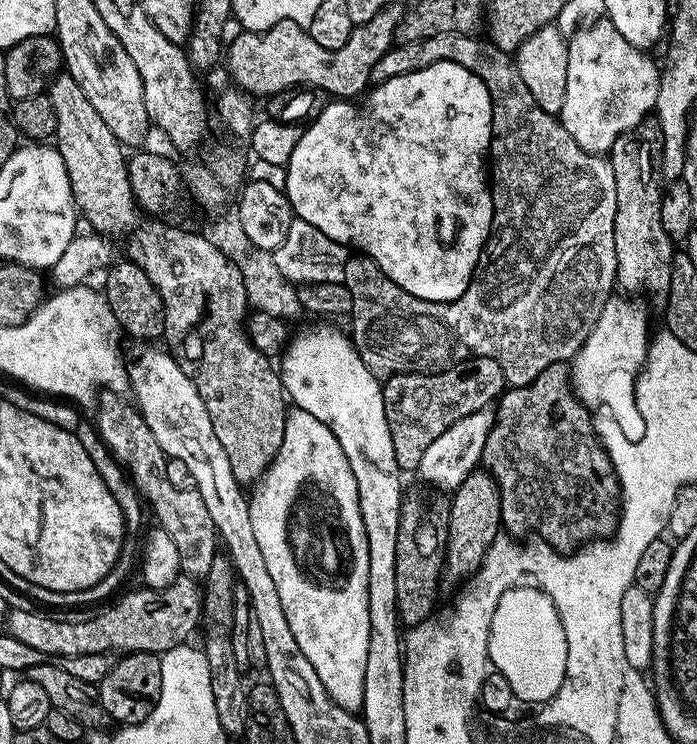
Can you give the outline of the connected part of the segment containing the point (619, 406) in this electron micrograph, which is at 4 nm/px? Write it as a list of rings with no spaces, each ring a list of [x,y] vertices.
[[[624,294],[609,296],[598,322],[594,322],[594,330],[572,357],[570,367],[576,397],[589,410],[607,412],[630,439],[641,440],[646,422],[638,399],[638,377],[648,359],[650,332],[648,336],[648,312],[636,300]]]

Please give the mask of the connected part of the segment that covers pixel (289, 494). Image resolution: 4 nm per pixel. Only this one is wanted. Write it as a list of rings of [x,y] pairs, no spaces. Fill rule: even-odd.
[[[293,407],[289,411],[286,418],[286,430],[282,438],[282,446],[278,450],[278,454],[272,459],[272,464],[265,472],[263,480],[259,481],[258,489],[260,492],[251,493],[248,505],[250,506],[250,523],[254,526],[254,535],[258,538],[258,547],[262,550],[262,558],[266,562],[267,568],[270,569],[270,578],[274,578],[274,586],[278,590],[278,598],[282,598],[282,610],[286,614],[286,622],[290,626],[290,634],[294,634],[294,642],[298,642],[298,650],[302,650],[302,654],[306,654],[306,658],[310,658],[310,666],[314,666],[314,670],[318,670],[318,678],[322,678],[322,686],[326,686],[326,690],[334,698],[338,698],[338,702],[343,708],[349,710],[359,709],[362,702],[362,686],[364,685],[364,675],[366,674],[366,650],[370,648],[370,614],[368,613],[368,591],[366,590],[366,570],[368,569],[368,551],[366,550],[366,530],[362,526],[362,514],[358,506],[358,482],[354,482],[354,470],[350,470],[350,462],[346,462],[346,454],[342,454],[342,446],[338,446],[338,438],[334,438],[332,431],[322,422],[318,422],[318,418],[314,418],[314,414],[310,414],[306,410]],[[330,492],[340,498],[340,506],[342,506],[342,514],[344,520],[334,520],[334,512],[332,510],[318,510],[314,508],[314,500],[312,498],[320,498],[320,504],[332,504],[330,502]],[[316,552],[354,552],[354,558],[340,558],[340,560],[324,560],[324,562],[316,562],[314,556]],[[320,578],[330,578],[338,580],[338,582],[350,582],[346,584],[346,588],[338,588],[336,592],[330,592],[332,584],[318,584],[316,588],[310,588],[308,584],[316,584]]]

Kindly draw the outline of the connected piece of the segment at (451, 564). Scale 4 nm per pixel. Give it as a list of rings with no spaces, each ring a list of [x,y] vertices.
[[[487,470],[471,472],[451,493],[448,504],[448,534],[444,546],[444,570],[443,579],[452,584],[467,581],[469,577],[480,569],[480,563],[484,561],[484,555],[490,550],[490,546],[501,535],[502,502],[500,491],[496,485],[496,479]]]

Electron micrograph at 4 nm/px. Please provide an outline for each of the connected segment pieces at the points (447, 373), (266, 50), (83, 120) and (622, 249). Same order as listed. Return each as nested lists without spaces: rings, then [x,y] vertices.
[[[474,356],[442,372],[403,372],[387,377],[382,387],[386,422],[394,438],[394,458],[398,458],[401,473],[408,474],[419,469],[426,446],[446,434],[458,418],[466,418],[466,414],[474,414],[499,401],[506,381],[502,366],[498,366],[494,358]]]
[[[389,2],[378,14],[374,14],[374,18],[370,18],[368,22],[355,25],[346,46],[338,46],[338,50],[326,50],[322,46],[318,46],[318,42],[314,42],[314,38],[310,38],[305,25],[289,20],[278,22],[274,26],[270,26],[270,30],[265,32],[242,30],[226,48],[228,72],[232,75],[231,83],[240,91],[247,92],[256,98],[259,98],[259,96],[267,98],[273,96],[276,92],[286,92],[295,89],[297,86],[307,86],[309,89],[319,90],[321,93],[323,93],[322,91],[329,92],[329,97],[332,98],[359,97],[369,87],[374,62],[378,62],[378,58],[382,58],[382,54],[386,54],[394,47],[396,27],[401,15],[401,5],[398,6],[396,2]]]
[[[57,75],[49,83],[46,95],[54,102],[54,118],[58,118],[54,146],[62,154],[62,162],[66,162],[79,215],[88,219],[92,227],[89,229],[96,234],[112,237],[130,231],[136,224],[138,205],[128,177],[125,145],[98,118],[98,110],[90,106],[86,94],[82,94],[82,86],[72,76]]]
[[[655,118],[638,122],[638,126],[622,133],[610,153],[618,190],[618,210],[614,214],[616,284],[628,294],[649,292],[663,297],[670,286],[674,241],[662,230],[660,217],[660,199],[666,191],[663,153],[662,126]]]

